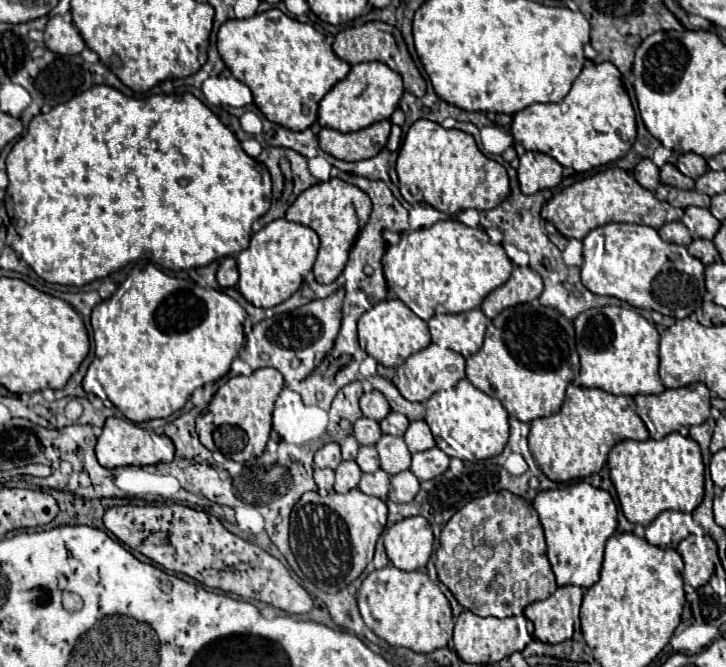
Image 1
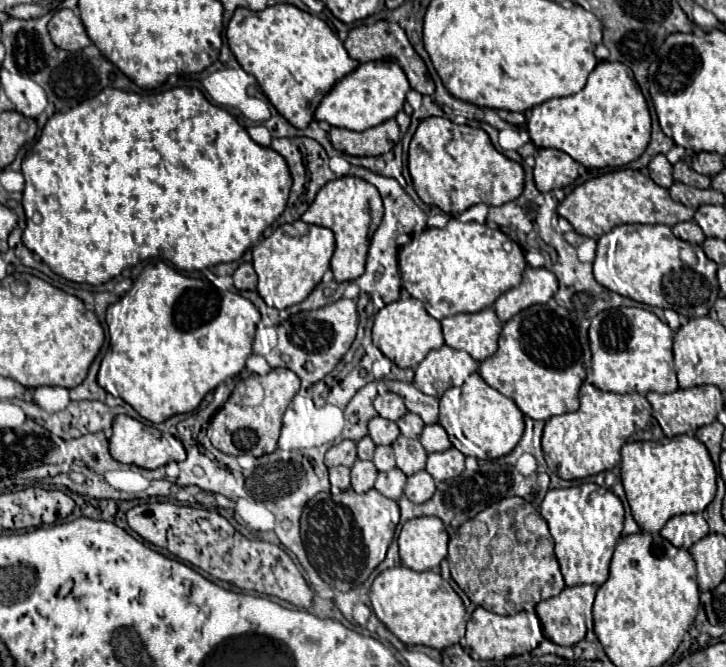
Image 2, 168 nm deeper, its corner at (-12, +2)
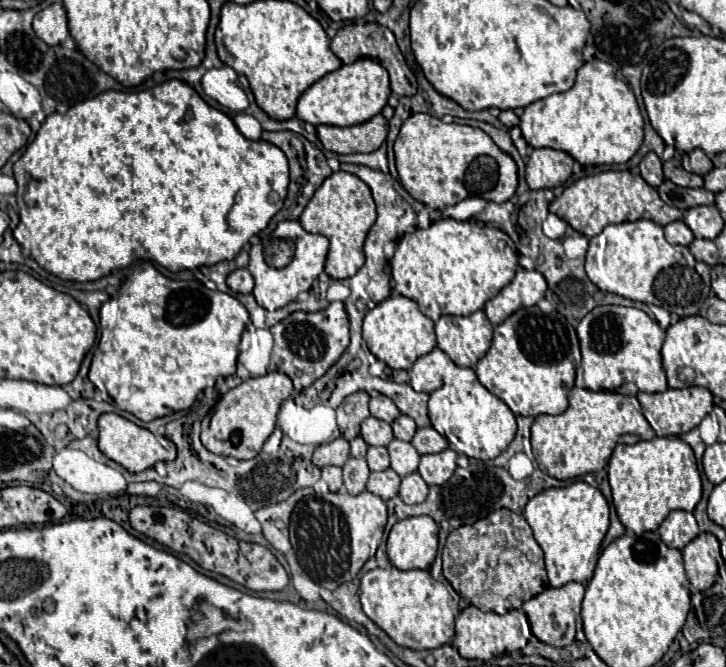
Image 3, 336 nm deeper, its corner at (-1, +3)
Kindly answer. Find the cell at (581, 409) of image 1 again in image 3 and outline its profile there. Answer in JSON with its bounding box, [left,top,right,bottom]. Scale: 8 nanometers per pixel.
[531,388,655,480]

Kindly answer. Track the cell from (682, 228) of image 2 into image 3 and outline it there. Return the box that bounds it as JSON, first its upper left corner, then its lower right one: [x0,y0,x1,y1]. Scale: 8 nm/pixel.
[665,220,693,246]

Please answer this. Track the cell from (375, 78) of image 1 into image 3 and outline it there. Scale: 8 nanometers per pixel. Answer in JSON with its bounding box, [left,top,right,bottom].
[297,58,391,126]

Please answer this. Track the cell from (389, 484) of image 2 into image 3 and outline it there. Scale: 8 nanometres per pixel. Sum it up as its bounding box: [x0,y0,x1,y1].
[367,468,401,500]

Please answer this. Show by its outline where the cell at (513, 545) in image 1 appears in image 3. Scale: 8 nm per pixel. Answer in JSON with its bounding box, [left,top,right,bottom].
[441,508,549,614]

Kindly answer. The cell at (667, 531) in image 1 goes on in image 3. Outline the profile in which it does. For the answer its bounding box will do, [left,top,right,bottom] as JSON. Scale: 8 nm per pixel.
[659,510,697,550]

